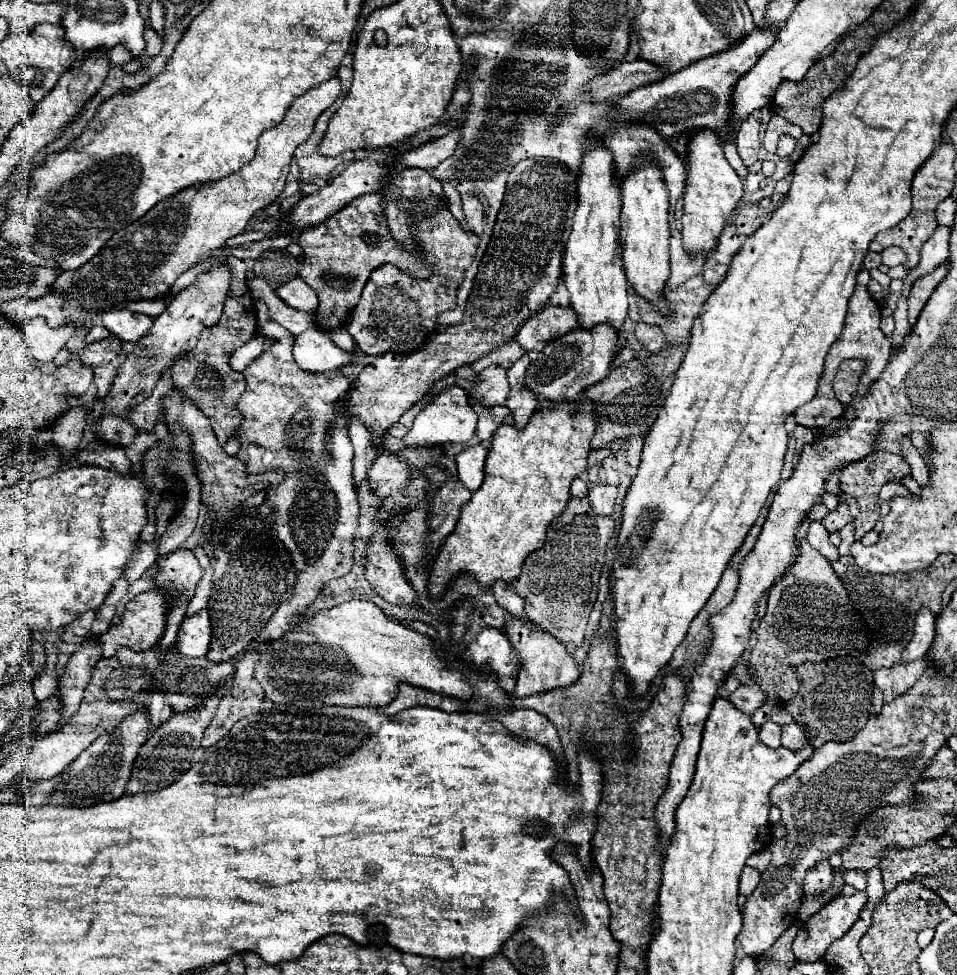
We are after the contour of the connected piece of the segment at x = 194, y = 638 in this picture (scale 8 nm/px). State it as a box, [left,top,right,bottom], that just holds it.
[177,609,213,657]

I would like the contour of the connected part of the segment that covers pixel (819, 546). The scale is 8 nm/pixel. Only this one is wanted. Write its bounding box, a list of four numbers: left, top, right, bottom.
[807,521,839,561]

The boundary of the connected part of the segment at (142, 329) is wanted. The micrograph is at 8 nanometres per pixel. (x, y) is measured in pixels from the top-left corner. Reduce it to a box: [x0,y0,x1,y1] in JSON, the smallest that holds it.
[103,309,153,343]

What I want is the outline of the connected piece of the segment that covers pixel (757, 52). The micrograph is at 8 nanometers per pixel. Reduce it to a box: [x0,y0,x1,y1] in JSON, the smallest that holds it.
[611,27,777,179]

